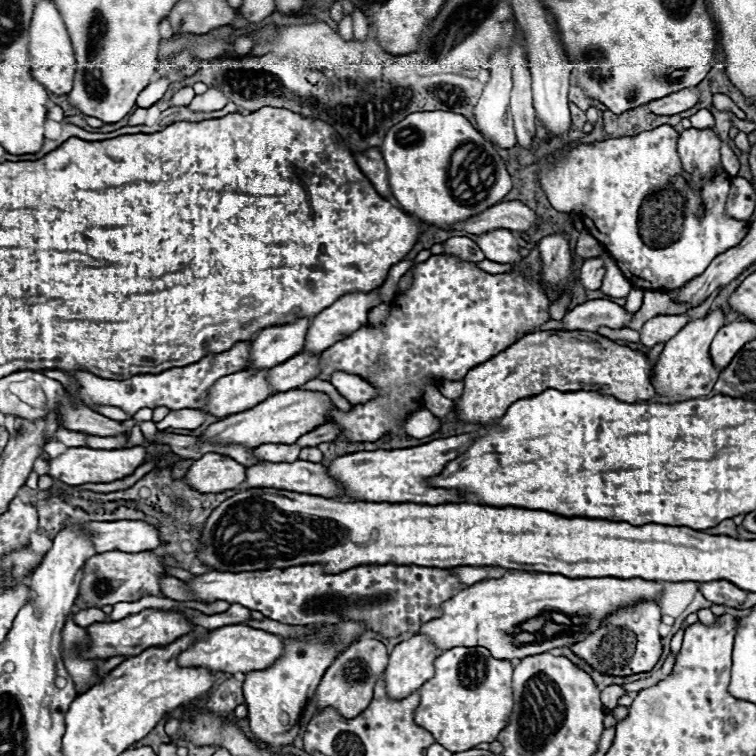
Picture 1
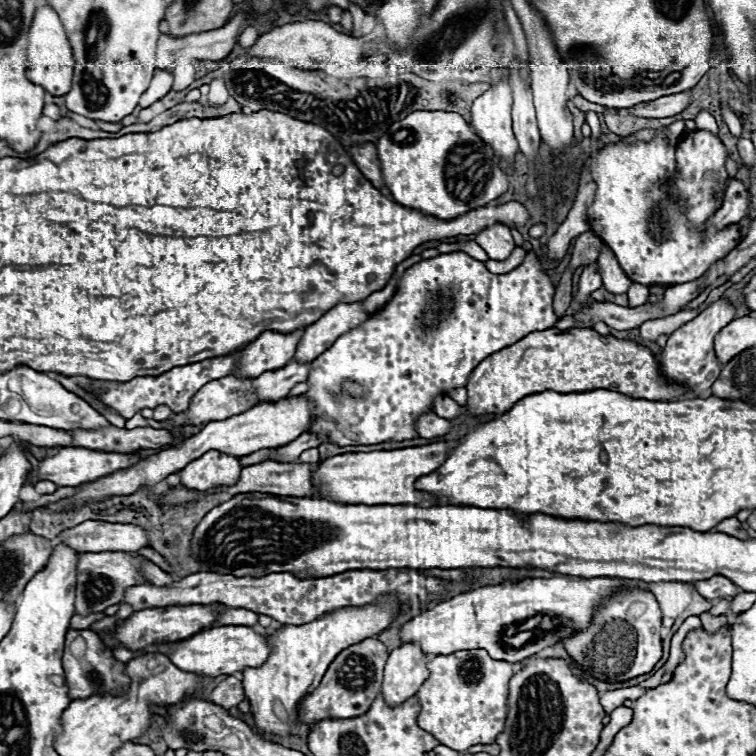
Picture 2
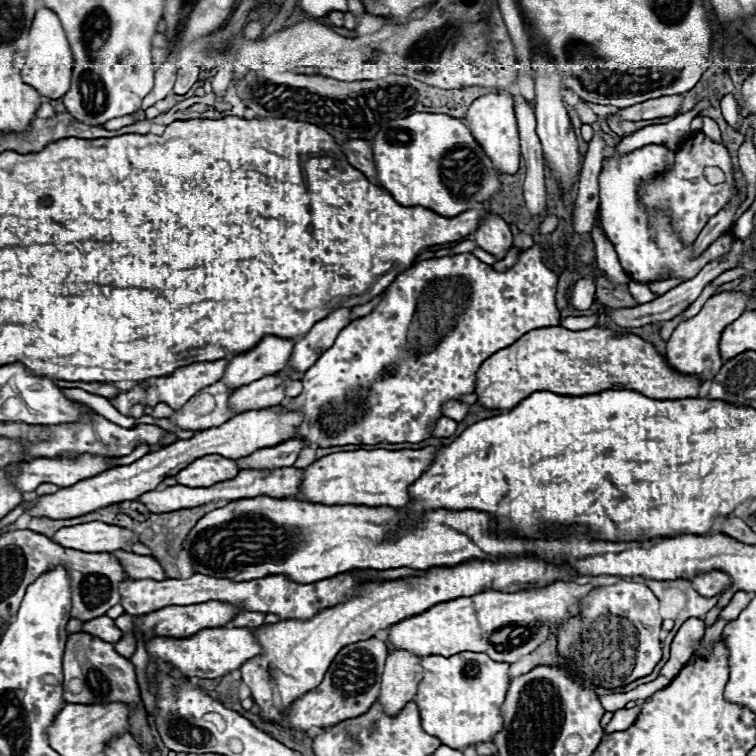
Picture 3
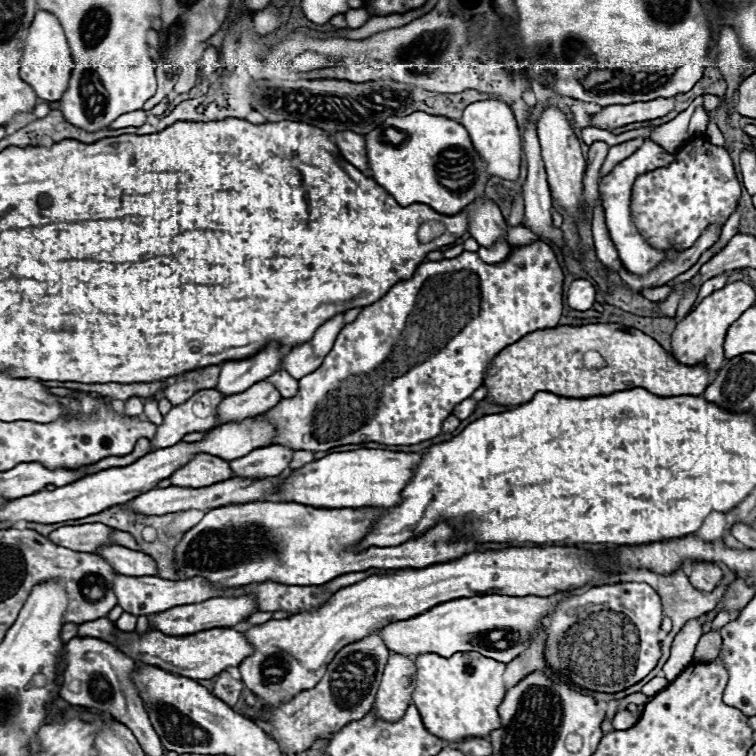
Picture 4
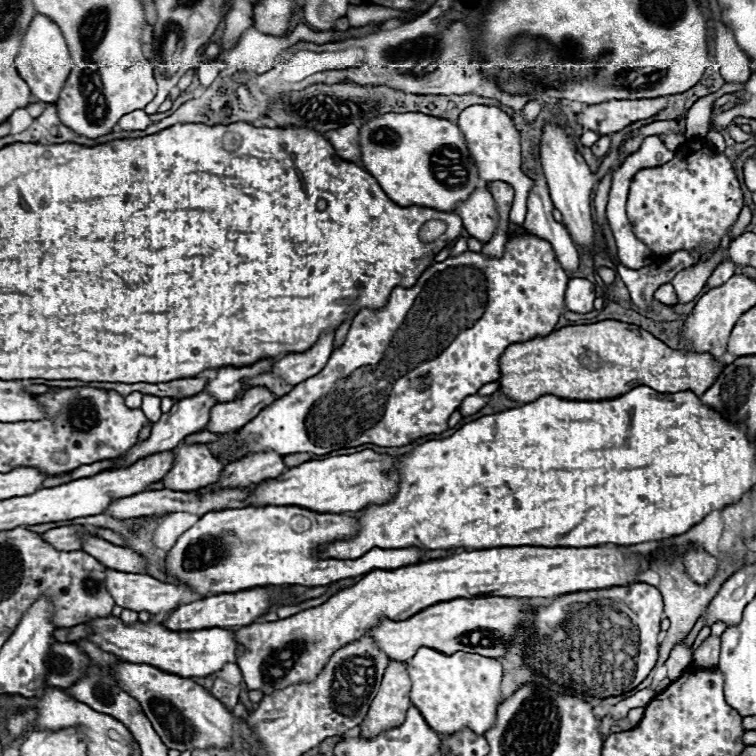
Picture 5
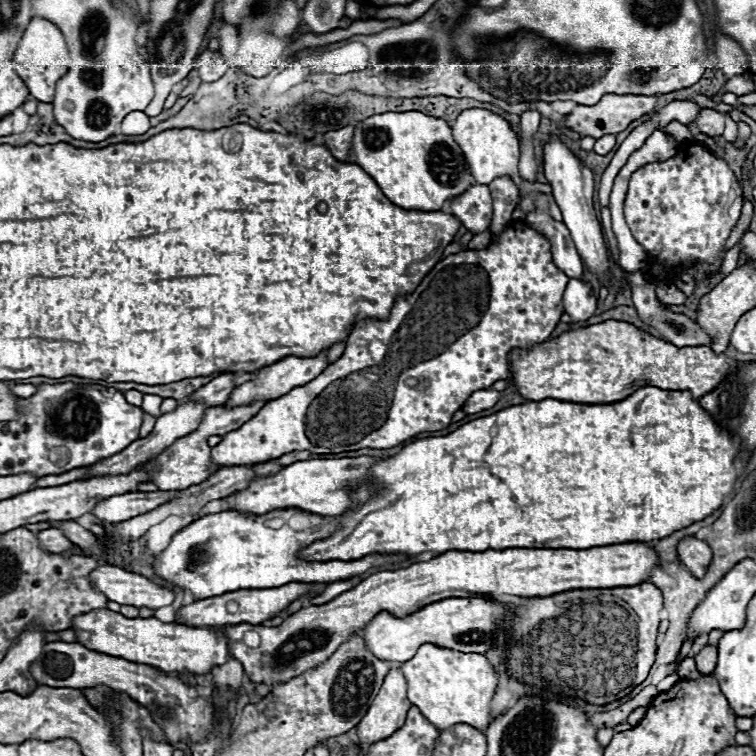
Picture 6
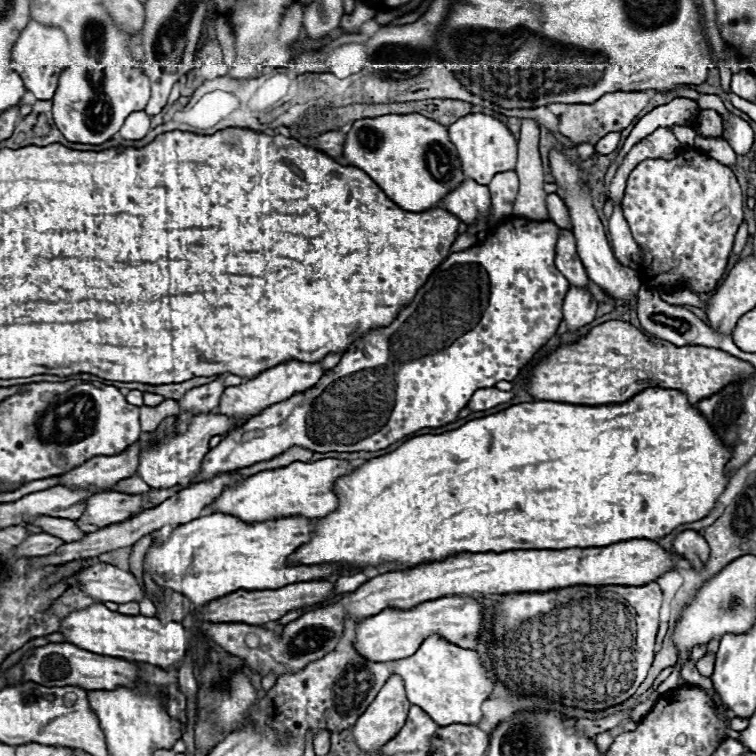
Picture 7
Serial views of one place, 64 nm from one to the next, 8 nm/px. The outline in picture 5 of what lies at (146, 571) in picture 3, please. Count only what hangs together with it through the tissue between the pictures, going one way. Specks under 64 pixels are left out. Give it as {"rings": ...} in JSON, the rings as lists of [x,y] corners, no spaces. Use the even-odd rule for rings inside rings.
{"rings":[[[80,534],[80,540],[82,540],[82,550],[100,560],[106,568],[114,568],[120,572],[134,572],[134,574],[144,572],[146,560],[140,554],[132,552],[130,548],[114,546],[92,534]]]}

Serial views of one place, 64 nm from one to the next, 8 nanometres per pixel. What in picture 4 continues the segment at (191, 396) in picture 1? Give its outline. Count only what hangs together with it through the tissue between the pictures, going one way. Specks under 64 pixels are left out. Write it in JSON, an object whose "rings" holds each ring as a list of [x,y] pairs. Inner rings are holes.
{"rings":[[[220,364],[218,366],[200,368],[200,370],[188,372],[184,376],[176,376],[176,378],[170,380],[172,384],[168,384],[164,388],[162,396],[154,396],[154,398],[168,398],[176,406],[180,402],[186,402],[198,390],[214,388],[216,386],[216,380],[218,380],[218,374],[220,374]]]}

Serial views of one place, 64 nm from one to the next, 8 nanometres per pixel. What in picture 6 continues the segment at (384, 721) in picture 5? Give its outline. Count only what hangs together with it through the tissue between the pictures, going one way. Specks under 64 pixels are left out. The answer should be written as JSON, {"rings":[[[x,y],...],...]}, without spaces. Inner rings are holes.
{"rings":[[[394,668],[388,672],[366,716],[356,724],[360,744],[370,746],[392,736],[398,728],[404,726],[410,706],[412,704],[406,698],[406,678],[398,668]]]}

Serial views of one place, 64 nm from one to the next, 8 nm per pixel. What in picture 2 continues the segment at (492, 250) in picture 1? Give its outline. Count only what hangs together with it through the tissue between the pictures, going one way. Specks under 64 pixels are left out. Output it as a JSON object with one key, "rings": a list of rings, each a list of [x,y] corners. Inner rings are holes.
{"rings":[[[506,224],[486,226],[476,234],[476,244],[484,248],[492,260],[506,260],[510,252],[516,248],[510,236],[510,228]]]}

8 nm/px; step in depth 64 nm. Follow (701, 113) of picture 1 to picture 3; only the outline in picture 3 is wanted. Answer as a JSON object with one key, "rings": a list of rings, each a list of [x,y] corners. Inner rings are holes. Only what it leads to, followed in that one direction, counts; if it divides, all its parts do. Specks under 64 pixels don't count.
{"rings":[[[703,116],[701,131],[709,136],[713,141],[722,143],[721,131],[718,124],[713,119]]]}

